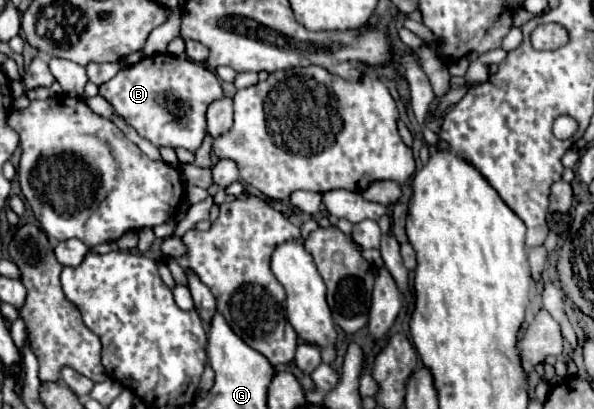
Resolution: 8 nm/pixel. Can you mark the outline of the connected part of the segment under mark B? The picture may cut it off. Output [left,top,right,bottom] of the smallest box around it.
[99,53,223,153]

